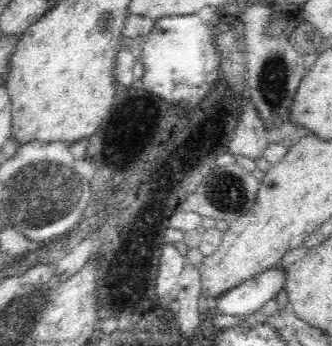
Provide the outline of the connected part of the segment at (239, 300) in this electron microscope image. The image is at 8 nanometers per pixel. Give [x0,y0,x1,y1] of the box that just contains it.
[213,265,287,317]

